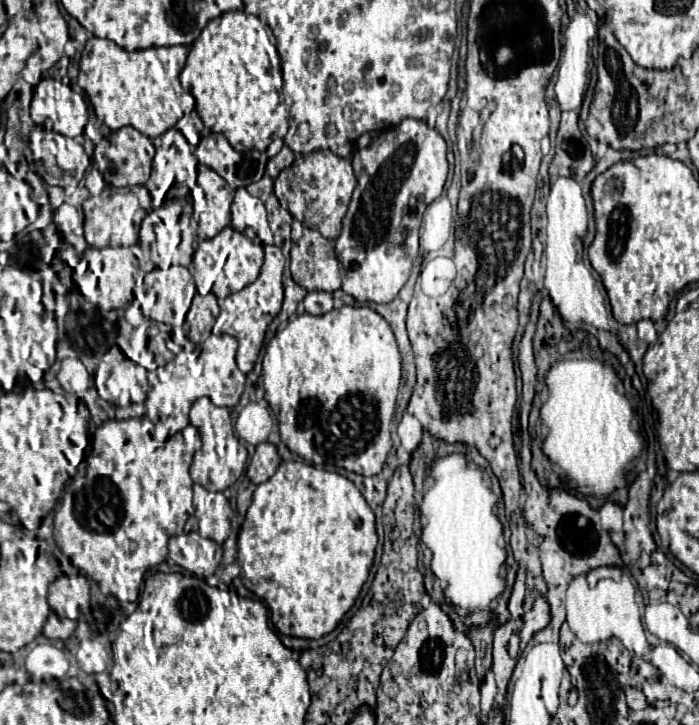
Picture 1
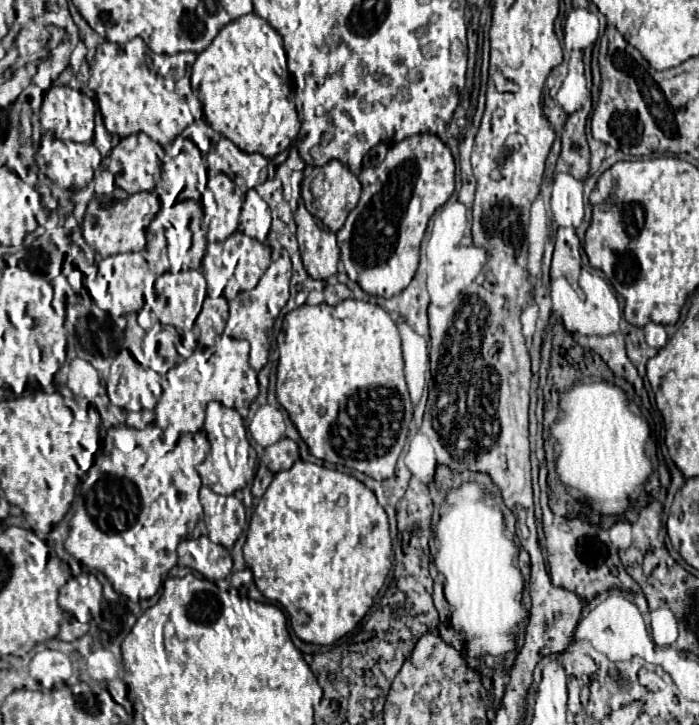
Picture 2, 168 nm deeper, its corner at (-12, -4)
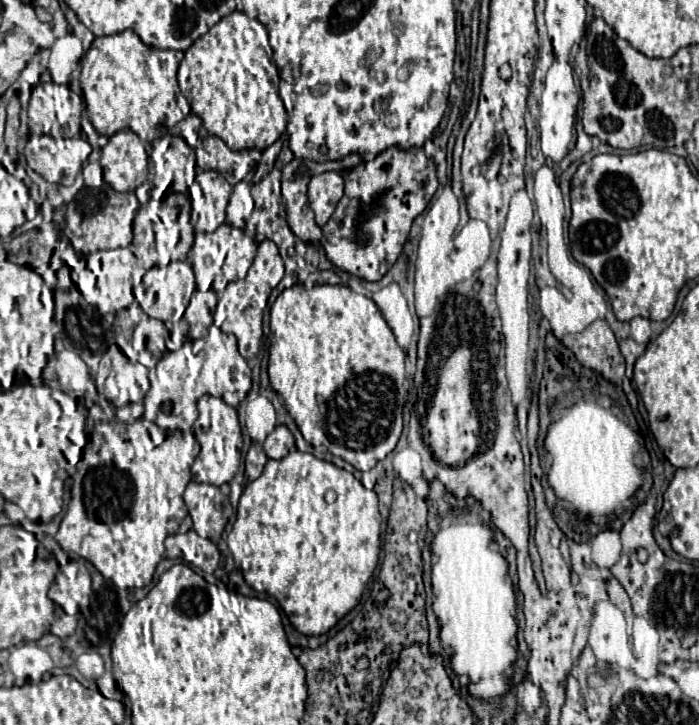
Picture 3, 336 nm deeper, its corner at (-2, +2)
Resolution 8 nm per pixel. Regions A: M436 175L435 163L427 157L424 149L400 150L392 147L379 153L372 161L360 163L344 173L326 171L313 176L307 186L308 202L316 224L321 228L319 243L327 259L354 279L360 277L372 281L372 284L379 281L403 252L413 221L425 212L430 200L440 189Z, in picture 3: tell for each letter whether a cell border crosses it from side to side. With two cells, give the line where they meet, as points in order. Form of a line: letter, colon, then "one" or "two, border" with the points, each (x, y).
A: two, border (343, 173), (344, 188), (342, 195), (329, 219), (321, 228)

